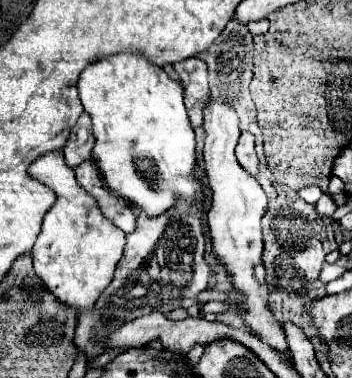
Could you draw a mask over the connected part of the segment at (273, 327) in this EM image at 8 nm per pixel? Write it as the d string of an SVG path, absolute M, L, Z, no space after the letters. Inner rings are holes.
M210 96L210 100L204 106L204 124L206 142L204 142L204 164L206 174L212 188L212 206L208 212L208 224L212 232L212 254L222 264L226 272L232 274L232 298L244 296L244 302L238 304L238 312L244 316L250 330L264 340L266 344L272 344L272 348L280 348L288 356L288 346L284 340L282 326L274 320L272 312L268 310L268 288L264 282L264 266L262 266L262 226L260 220L268 210L268 200L254 176L250 176L236 160L234 148L240 136L238 128L238 114L236 110L224 102Z

